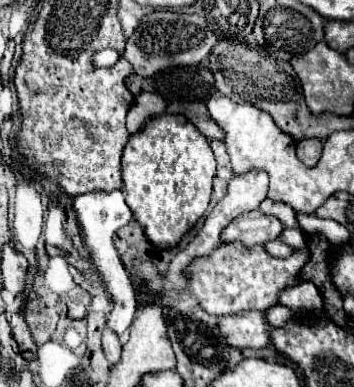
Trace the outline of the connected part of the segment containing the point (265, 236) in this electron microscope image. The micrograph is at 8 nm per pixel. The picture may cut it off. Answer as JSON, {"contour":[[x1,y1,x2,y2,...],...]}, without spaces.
{"contour":[[249,211,233,219,221,231,221,245,229,245,239,241,243,247,253,247,255,243,275,241,283,231,279,219,263,215,261,211]]}

